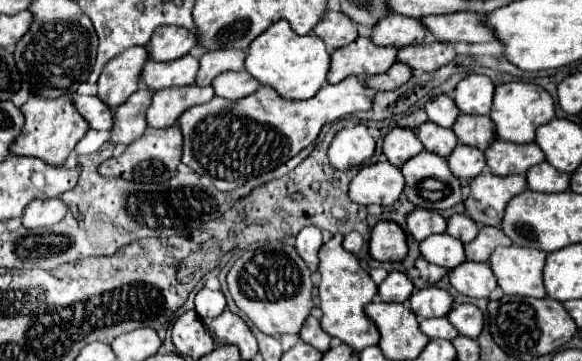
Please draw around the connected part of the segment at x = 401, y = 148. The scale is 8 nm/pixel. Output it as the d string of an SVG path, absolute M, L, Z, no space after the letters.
M395 127L383 139L383 153L385 153L387 161L395 167L401 167L407 159L415 157L421 151L423 151L423 145L417 139L413 129Z

